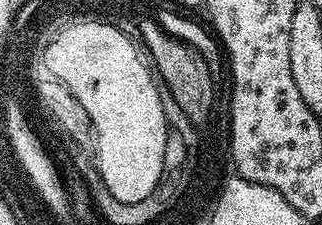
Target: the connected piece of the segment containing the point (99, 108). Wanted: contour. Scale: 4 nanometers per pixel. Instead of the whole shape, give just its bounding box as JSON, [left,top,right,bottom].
[46,25,170,203]

